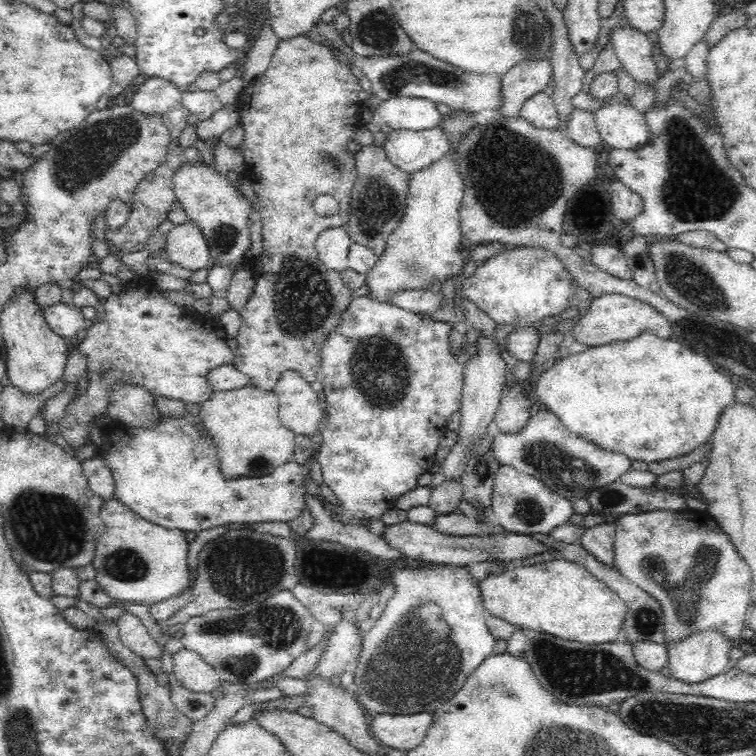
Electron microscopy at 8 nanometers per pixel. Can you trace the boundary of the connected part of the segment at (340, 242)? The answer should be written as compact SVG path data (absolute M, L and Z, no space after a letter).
M330 227L322 230L315 240L315 249L322 264L331 271L343 271L347 265L351 238L347 227Z

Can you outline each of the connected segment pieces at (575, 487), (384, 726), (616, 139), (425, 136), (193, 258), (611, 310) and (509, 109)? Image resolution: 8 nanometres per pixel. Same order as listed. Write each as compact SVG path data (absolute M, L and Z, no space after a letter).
M552 411L532 415L517 433L496 432L491 444L492 455L501 465L513 466L521 474L532 476L573 504L590 492L616 482L631 469L626 455L607 451L566 428Z
M430 713L373 714L372 734L384 748L407 751L418 746L432 725Z
M620 91L602 101L593 119L601 140L612 149L642 149L650 136L644 114Z
M440 127L422 131L392 130L383 148L388 161L411 176L449 150L449 136Z
M191 220L174 225L166 239L165 251L169 260L188 270L209 268L210 250L204 235Z
M605 294L588 303L586 314L581 316L580 322L573 328L573 336L582 344L595 347L618 339L629 341L642 331L650 331L662 339L670 339L673 334L669 320L653 306L623 294Z
M521 62L502 76L502 96L497 116L506 119L521 116L524 102L539 92L548 91L548 81L553 76L551 62Z

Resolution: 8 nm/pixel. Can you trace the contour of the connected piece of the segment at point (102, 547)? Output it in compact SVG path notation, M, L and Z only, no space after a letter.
M116 497L104 502L99 511L99 518L105 523L105 531L95 543L95 558L91 563L95 570L95 579L108 596L114 600L143 604L148 607L160 600L176 596L188 586L189 543L183 531L144 521Z

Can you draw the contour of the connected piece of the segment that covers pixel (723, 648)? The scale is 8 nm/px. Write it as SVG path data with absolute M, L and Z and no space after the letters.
M708 630L703 633L696 633L695 635L691 634L684 640L667 646L669 656L667 666L671 671L670 674L674 679L682 681L682 683L688 683L688 685L705 683L713 676L728 669L727 664L730 648L732 648L735 643L736 642L730 641L730 639L726 639L726 637L718 631Z

